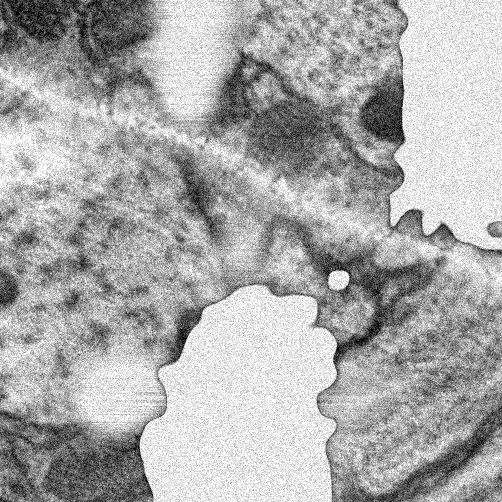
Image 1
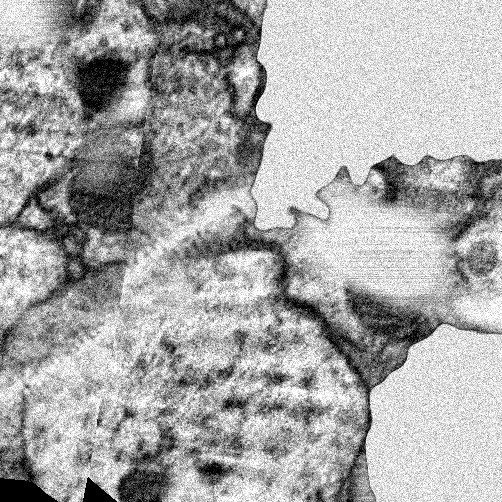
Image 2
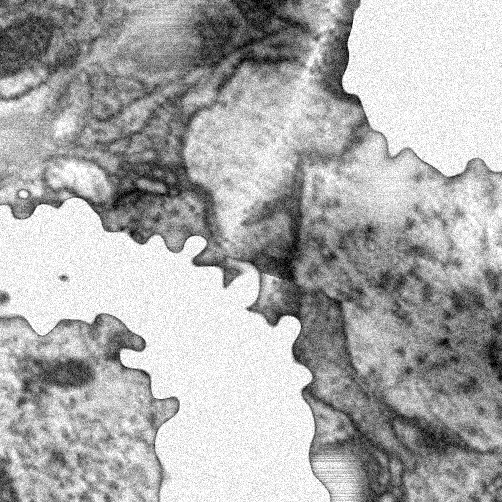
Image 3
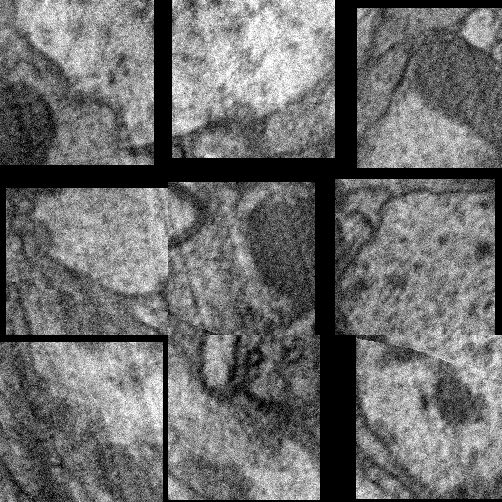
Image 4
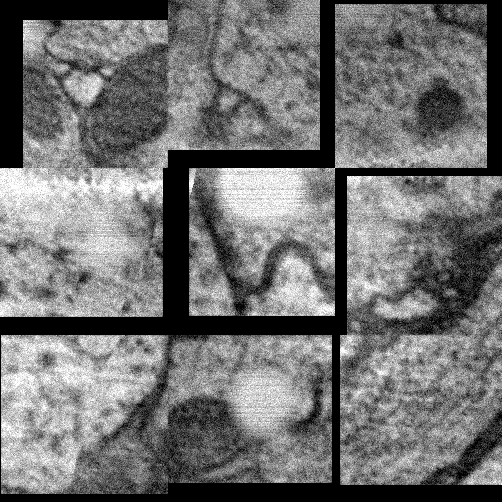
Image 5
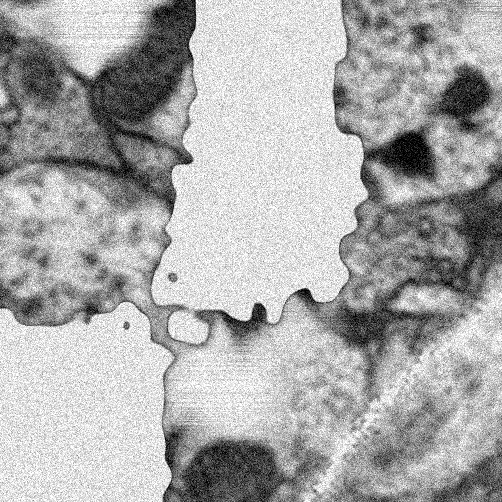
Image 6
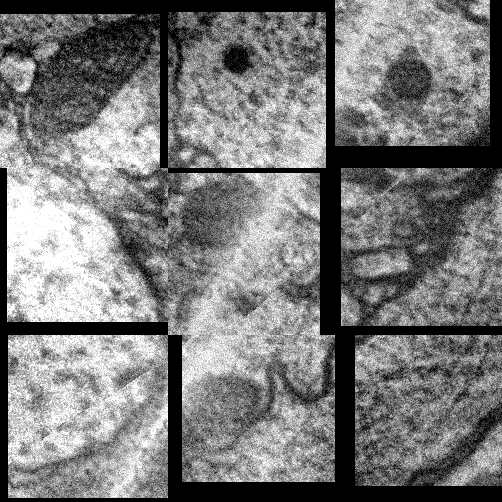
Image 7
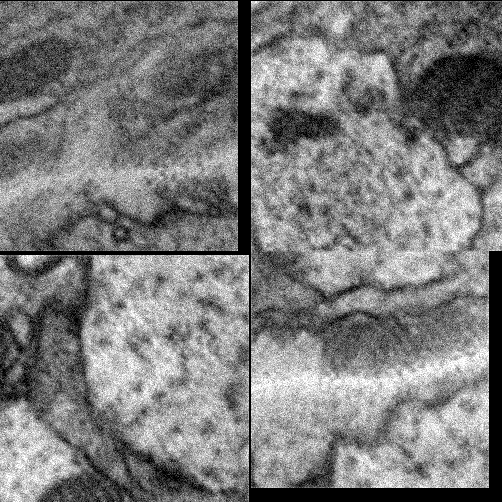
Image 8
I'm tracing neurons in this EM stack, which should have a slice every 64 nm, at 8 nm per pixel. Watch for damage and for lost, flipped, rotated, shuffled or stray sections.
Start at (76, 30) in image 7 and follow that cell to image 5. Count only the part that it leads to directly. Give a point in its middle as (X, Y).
(79, 40)

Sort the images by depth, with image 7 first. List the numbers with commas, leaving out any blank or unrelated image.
7, 1, 5, 2, 6, 4, 8, 3

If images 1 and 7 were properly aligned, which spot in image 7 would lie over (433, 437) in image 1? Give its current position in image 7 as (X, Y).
(434, 435)

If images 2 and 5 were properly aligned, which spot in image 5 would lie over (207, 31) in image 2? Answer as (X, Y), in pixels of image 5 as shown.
(451, 262)

